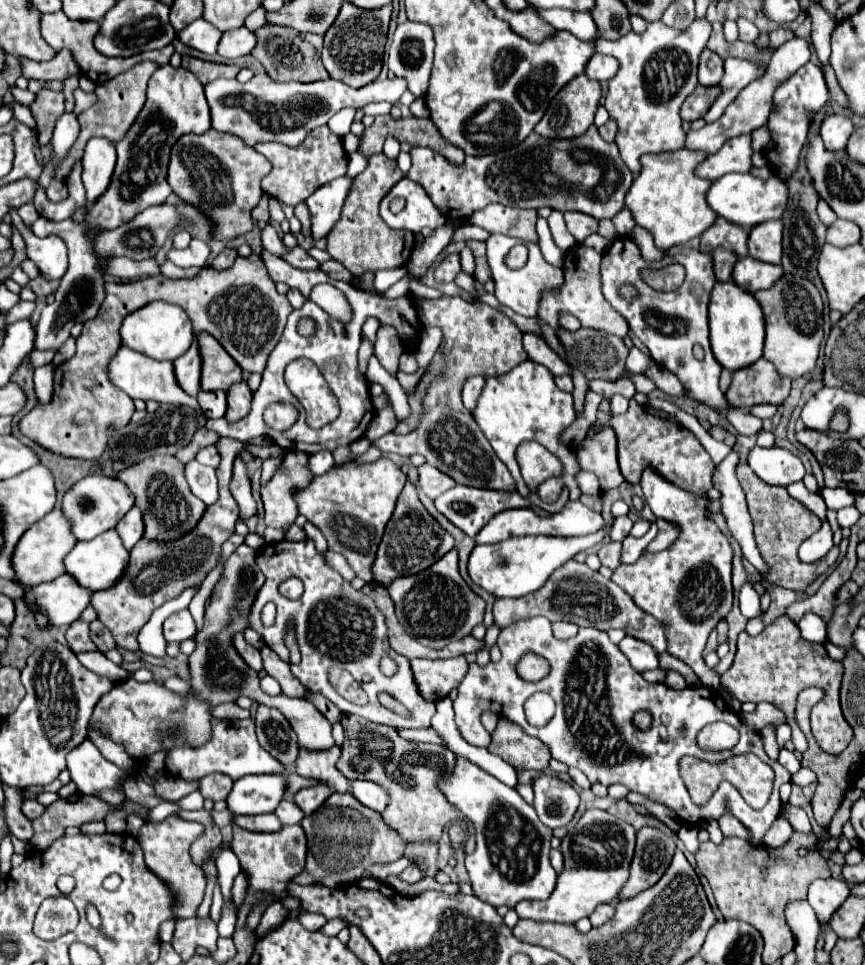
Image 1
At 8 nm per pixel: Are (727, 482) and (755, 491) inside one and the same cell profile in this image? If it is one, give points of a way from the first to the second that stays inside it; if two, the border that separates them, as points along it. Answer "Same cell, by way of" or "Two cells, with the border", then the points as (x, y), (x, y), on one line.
Two cells, with the border (739, 463), (736, 468), (736, 476), (746, 495), (748, 512), (750, 512), (753, 520), (753, 535), (758, 550), (767, 564), (767, 570)

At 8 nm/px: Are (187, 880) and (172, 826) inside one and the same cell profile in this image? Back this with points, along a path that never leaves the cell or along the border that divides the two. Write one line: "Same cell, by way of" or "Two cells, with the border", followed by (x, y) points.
Same cell, by way of (176, 852)

